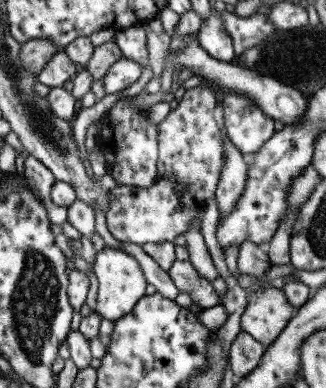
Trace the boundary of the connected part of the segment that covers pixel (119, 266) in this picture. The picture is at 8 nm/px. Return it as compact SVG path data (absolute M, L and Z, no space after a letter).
M105 246L96 253L92 263L93 274L98 284L95 312L105 320L116 321L127 314L133 305L145 295L146 280L138 262L125 251Z

